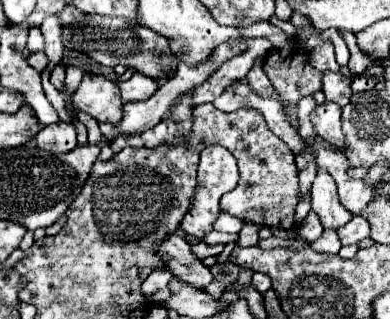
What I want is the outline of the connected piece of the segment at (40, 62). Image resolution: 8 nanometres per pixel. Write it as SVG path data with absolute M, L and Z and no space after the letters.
M34 52L34 54L28 58L28 64L30 64L34 70L44 72L46 66L48 66L48 58L46 58L44 52Z

